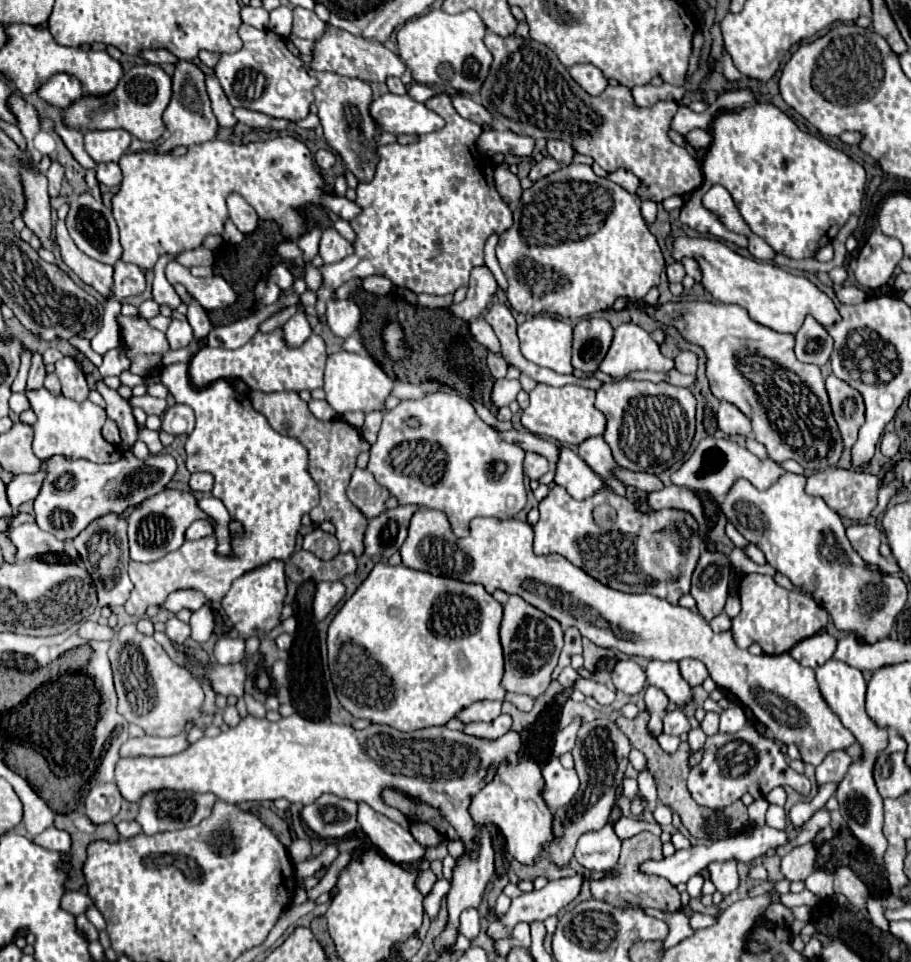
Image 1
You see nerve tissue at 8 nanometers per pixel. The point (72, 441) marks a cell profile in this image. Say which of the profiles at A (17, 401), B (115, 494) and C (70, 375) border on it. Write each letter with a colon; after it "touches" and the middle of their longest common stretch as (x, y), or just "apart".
A: touches (28, 400)
B: touches (84, 458)
C: touches (73, 399)

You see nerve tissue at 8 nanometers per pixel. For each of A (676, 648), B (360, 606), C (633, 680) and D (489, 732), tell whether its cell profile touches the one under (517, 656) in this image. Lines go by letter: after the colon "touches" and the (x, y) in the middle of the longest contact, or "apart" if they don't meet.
A: touches (538, 609)
B: touches (503, 662)
C: apart
D: apart

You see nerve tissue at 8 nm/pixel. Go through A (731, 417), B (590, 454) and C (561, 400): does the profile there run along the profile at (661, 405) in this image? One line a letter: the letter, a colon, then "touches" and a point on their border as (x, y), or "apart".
A: apart
B: touches (611, 451)
C: touches (601, 413)

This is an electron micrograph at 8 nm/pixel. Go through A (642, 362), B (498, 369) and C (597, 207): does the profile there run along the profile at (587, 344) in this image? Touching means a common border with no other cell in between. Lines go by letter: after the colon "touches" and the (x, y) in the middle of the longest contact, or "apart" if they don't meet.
A: touches (607, 350)
B: apart
C: touches (582, 318)

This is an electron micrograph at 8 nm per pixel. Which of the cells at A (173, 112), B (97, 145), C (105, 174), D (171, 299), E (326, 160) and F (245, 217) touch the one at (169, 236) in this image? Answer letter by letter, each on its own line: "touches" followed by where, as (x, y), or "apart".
A: touches (201, 142)
B: touches (123, 154)
C: touches (121, 173)
D: touches (160, 257)
E: touches (316, 164)
F: touches (243, 199)

